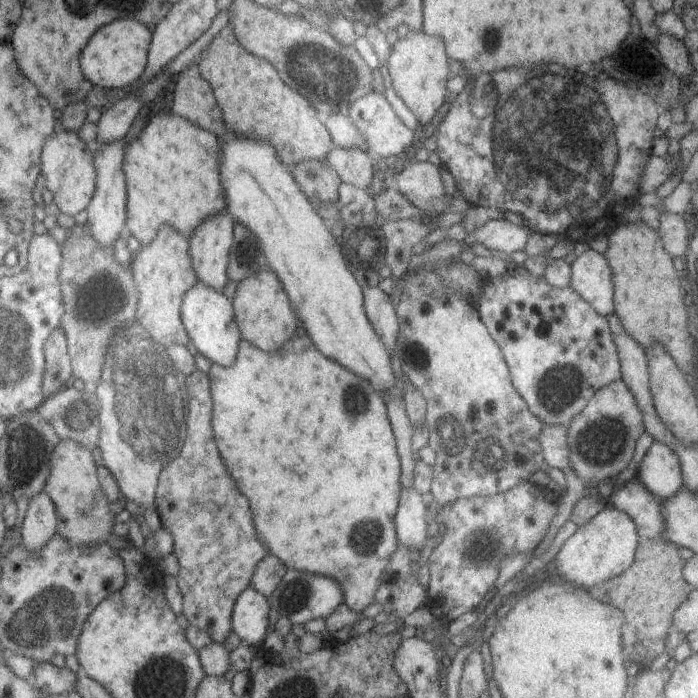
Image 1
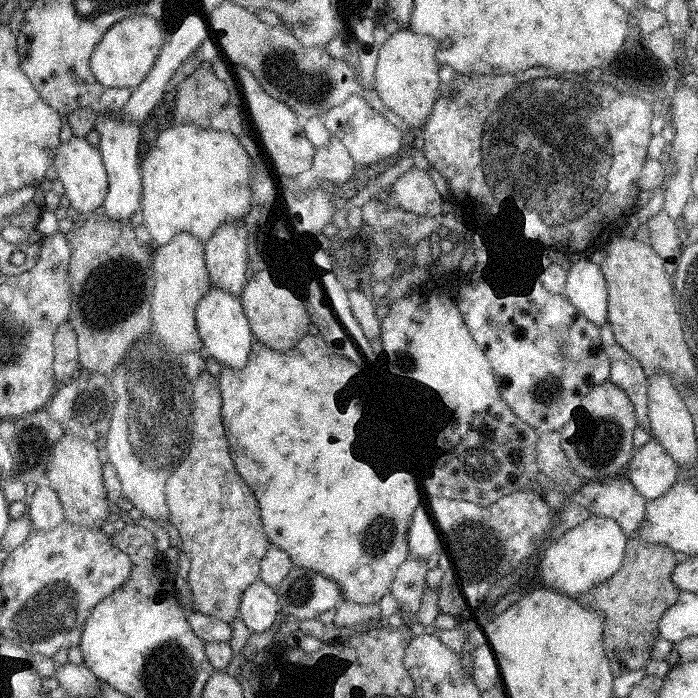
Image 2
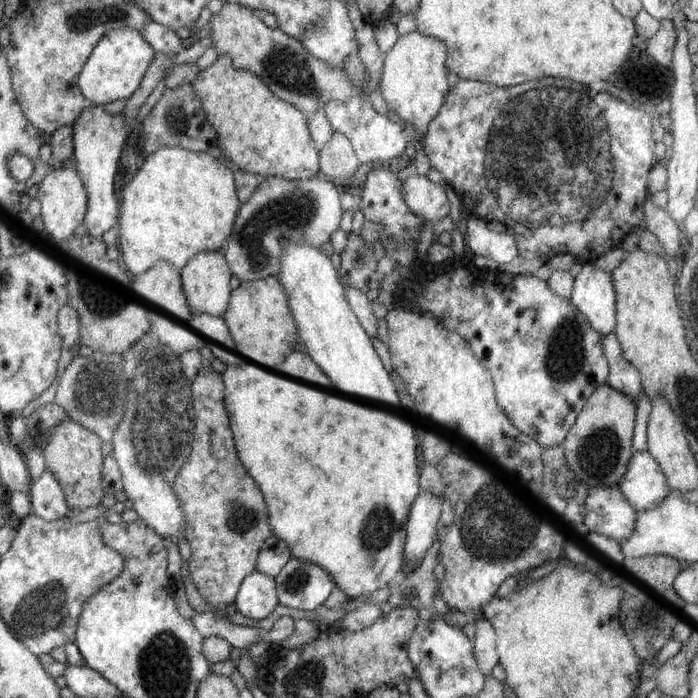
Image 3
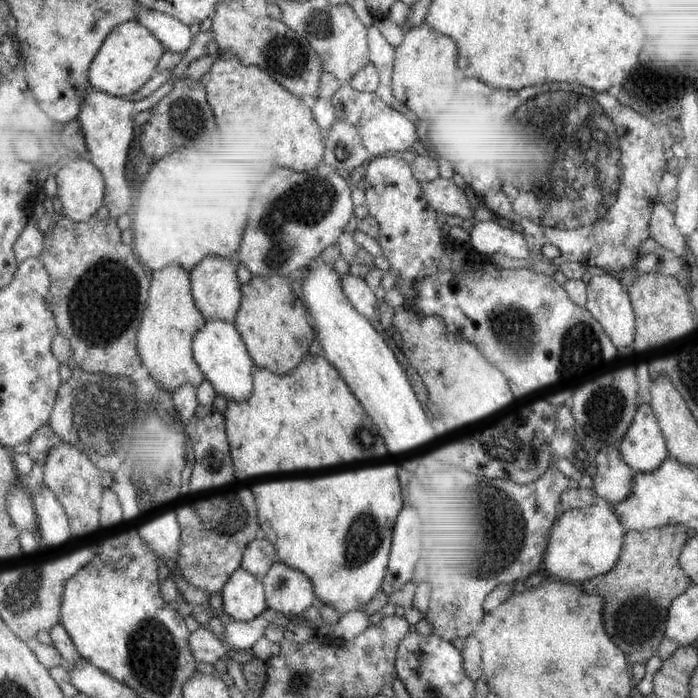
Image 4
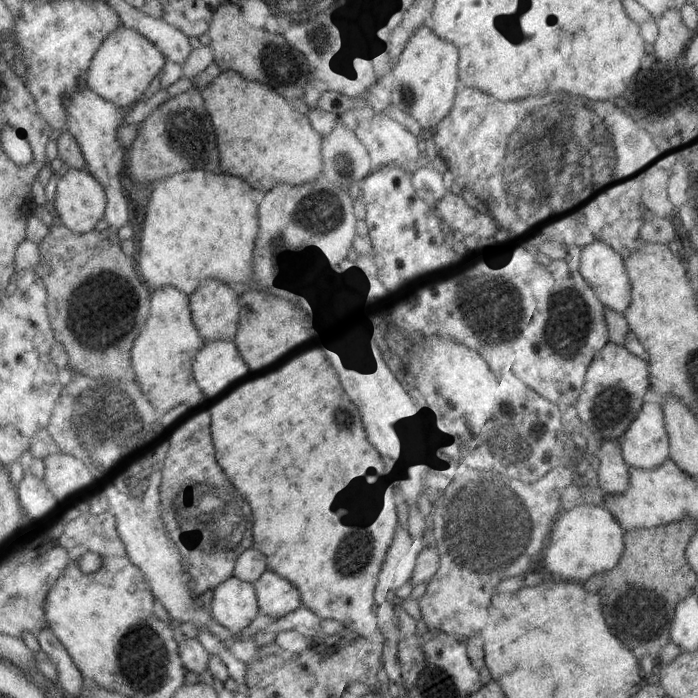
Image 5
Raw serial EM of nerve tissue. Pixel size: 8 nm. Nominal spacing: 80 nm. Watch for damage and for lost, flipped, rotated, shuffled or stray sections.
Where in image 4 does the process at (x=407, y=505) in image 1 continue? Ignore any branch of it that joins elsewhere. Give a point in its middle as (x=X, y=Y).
(x=405, y=550)

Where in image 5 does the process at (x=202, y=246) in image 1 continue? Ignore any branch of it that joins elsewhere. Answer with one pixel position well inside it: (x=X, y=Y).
(x=216, y=306)

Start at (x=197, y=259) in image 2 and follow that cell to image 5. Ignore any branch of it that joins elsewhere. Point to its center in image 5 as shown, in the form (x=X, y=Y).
(x=164, y=355)

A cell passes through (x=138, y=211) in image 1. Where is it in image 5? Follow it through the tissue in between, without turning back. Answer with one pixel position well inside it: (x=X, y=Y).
(x=200, y=225)

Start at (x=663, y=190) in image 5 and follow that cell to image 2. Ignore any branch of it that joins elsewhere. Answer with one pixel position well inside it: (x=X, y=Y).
(x=661, y=230)

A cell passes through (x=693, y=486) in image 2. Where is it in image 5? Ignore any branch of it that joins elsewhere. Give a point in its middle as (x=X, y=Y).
(x=666, y=495)

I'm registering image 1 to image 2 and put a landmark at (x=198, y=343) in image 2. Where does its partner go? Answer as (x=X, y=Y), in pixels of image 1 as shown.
(x=188, y=347)

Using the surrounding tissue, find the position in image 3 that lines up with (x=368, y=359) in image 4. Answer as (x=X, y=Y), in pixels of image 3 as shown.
(x=355, y=360)

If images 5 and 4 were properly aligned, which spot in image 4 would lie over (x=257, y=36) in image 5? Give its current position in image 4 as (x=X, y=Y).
(x=256, y=20)

